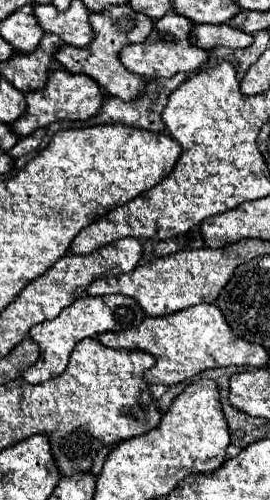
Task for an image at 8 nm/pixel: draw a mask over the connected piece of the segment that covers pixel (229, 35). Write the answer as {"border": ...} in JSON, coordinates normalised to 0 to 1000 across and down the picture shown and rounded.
{"border":[[[726,48],[704,64],[704,84],[733,96],[793,96],[793,92],[844,92],[844,96],[919,96],[933,88],[933,72],[904,68],[889,60],[867,60],[844,48],[807,48],[807,52],[778,52],[778,48]]]}

